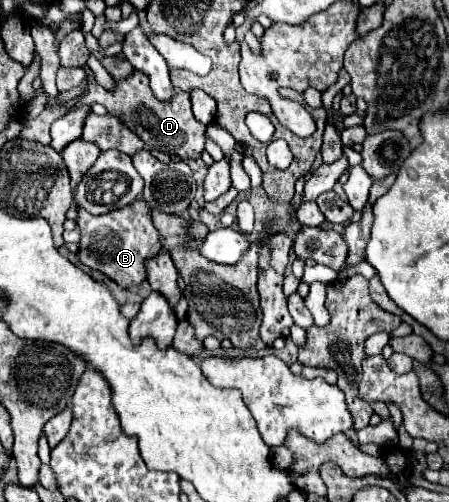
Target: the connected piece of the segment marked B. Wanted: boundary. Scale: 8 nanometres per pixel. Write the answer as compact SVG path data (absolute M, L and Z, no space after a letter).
M136 200L130 206L124 206L104 216L92 216L78 206L76 224L80 228L78 260L84 266L106 274L122 288L140 286L146 280L146 260L162 250L160 232L154 228L152 210L144 200Z

